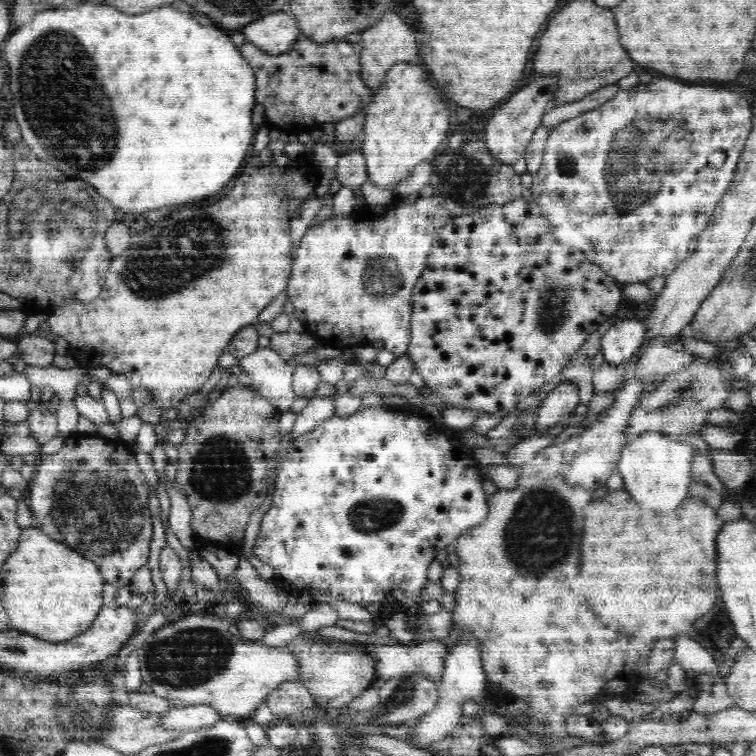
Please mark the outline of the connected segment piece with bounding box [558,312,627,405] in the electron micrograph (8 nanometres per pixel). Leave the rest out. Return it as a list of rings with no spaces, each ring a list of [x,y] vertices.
[[[625,312],[618,317],[612,317],[607,321],[604,321],[596,330],[588,336],[588,340],[584,341],[584,344],[580,346],[578,352],[569,360],[568,364],[565,364],[564,368],[558,372],[562,374],[565,380],[575,382],[578,385],[579,397],[581,404],[587,405],[589,400],[594,396],[595,390],[593,387],[593,368],[591,361],[593,356],[596,356],[596,352],[601,350],[601,338],[605,332],[608,332],[608,328],[622,319],[622,316],[627,315]]]

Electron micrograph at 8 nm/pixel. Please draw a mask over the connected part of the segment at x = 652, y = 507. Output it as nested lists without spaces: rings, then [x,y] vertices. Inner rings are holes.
[[[643,432],[627,443],[620,454],[617,470],[624,478],[624,488],[644,510],[662,514],[678,508],[680,502],[688,496],[693,481],[690,472],[696,449],[691,443],[678,441],[677,437],[661,432]]]

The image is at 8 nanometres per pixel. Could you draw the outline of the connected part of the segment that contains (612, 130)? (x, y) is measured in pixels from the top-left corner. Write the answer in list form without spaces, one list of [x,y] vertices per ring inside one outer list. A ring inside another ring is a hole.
[[[670,78],[652,82],[652,84],[640,84],[636,88],[630,87],[630,90],[619,90],[616,96],[606,101],[604,105],[565,119],[552,128],[548,134],[548,140],[545,140],[541,168],[533,176],[531,186],[533,200],[542,207],[543,213],[548,217],[556,240],[581,250],[587,259],[592,261],[592,264],[603,268],[604,272],[616,279],[619,285],[645,283],[657,276],[670,276],[677,265],[688,256],[690,241],[698,237],[708,221],[712,220],[716,206],[720,204],[729,182],[734,178],[745,140],[748,140],[748,134],[752,130],[752,120],[753,112],[750,110],[750,104],[744,98],[738,98],[738,94],[732,90],[716,90],[710,86],[684,86]],[[714,152],[726,154],[720,168],[714,168],[708,162],[710,154]]]

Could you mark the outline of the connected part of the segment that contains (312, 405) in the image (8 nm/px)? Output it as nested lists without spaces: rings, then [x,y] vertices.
[[[314,395],[310,398],[307,407],[297,414],[295,425],[291,428],[292,438],[289,446],[296,440],[298,436],[304,436],[312,428],[322,424],[324,420],[328,420],[334,416],[336,412],[336,396]]]

